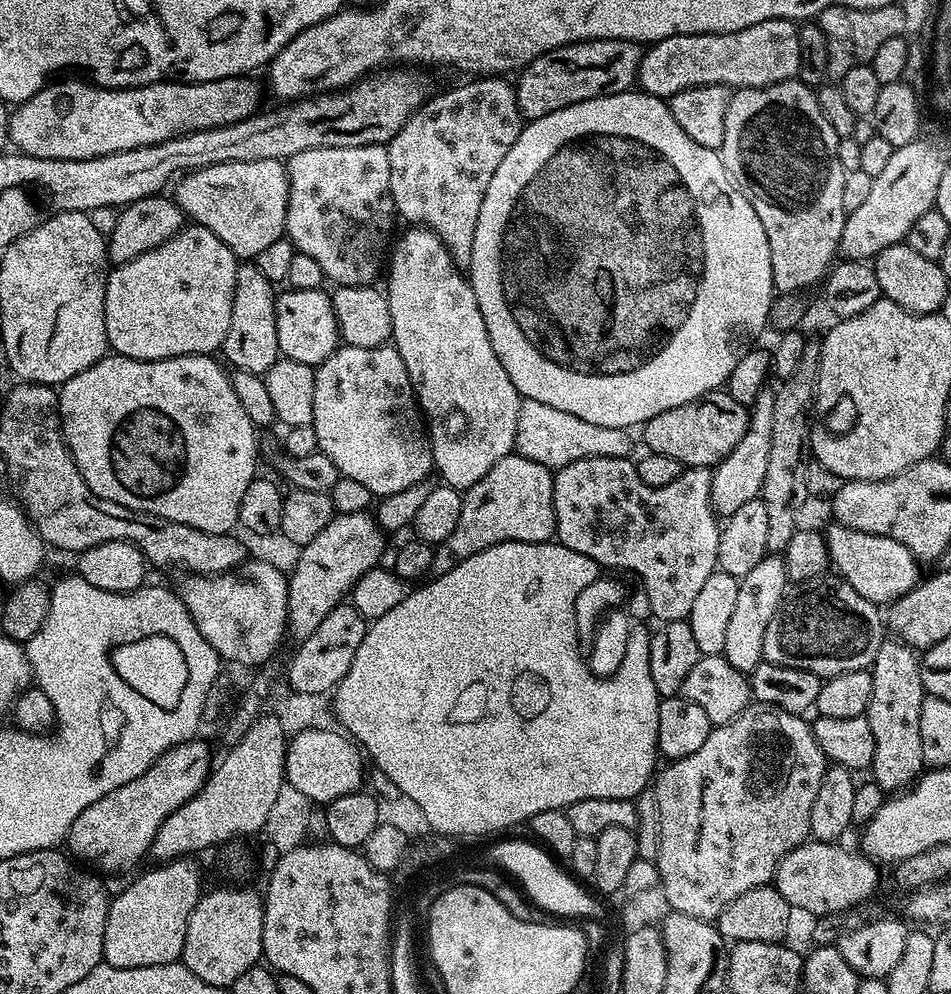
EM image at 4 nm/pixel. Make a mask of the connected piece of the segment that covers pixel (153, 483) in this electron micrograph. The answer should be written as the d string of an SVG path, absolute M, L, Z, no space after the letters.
M106 354L94 366L82 370L82 374L74 374L65 384L59 385L60 398L60 431L64 434L64 445L70 450L86 486L98 498L106 498L110 502L118 502L130 510L142 510L150 514L158 514L162 518L170 518L174 522L182 522L194 526L198 530L206 530L210 534L231 533L236 523L240 522L242 494L246 494L246 486L257 479L256 472L256 435L258 429L253 424L246 406L234 394L232 377L219 359L207 356L175 356L169 360L131 360L125 356Z

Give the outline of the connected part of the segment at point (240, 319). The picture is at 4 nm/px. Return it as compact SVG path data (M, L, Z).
M244 262L236 269L236 285L234 286L234 306L230 310L230 330L224 339L224 347L222 356L225 361L235 371L249 372L255 376L263 376L270 370L270 366L274 366L276 360L281 359L282 353L278 346L278 326L276 325L276 298L277 289L270 282L270 278L266 278L266 274L262 274L262 270L258 270L255 262Z

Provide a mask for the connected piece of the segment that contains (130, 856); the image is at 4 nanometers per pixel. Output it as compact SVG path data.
M193 738L166 750L146 774L134 778L134 782L126 782L126 786L118 786L118 790L110 790L110 794L98 798L94 806L86 806L86 810L74 818L74 826L70 826L67 851L77 861L93 864L88 865L93 869L101 868L96 869L101 873L124 872L143 856L147 857L162 822L166 822L178 806L198 794L214 767L212 748L200 739Z

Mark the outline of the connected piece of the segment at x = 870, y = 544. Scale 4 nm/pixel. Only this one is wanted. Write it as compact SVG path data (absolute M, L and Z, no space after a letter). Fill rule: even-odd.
M835 522L829 524L826 535L831 567L871 604L891 605L893 600L902 598L920 583L921 561L910 550L906 550L902 542L894 542L894 538L882 538L878 534L866 534L862 530L850 530Z

